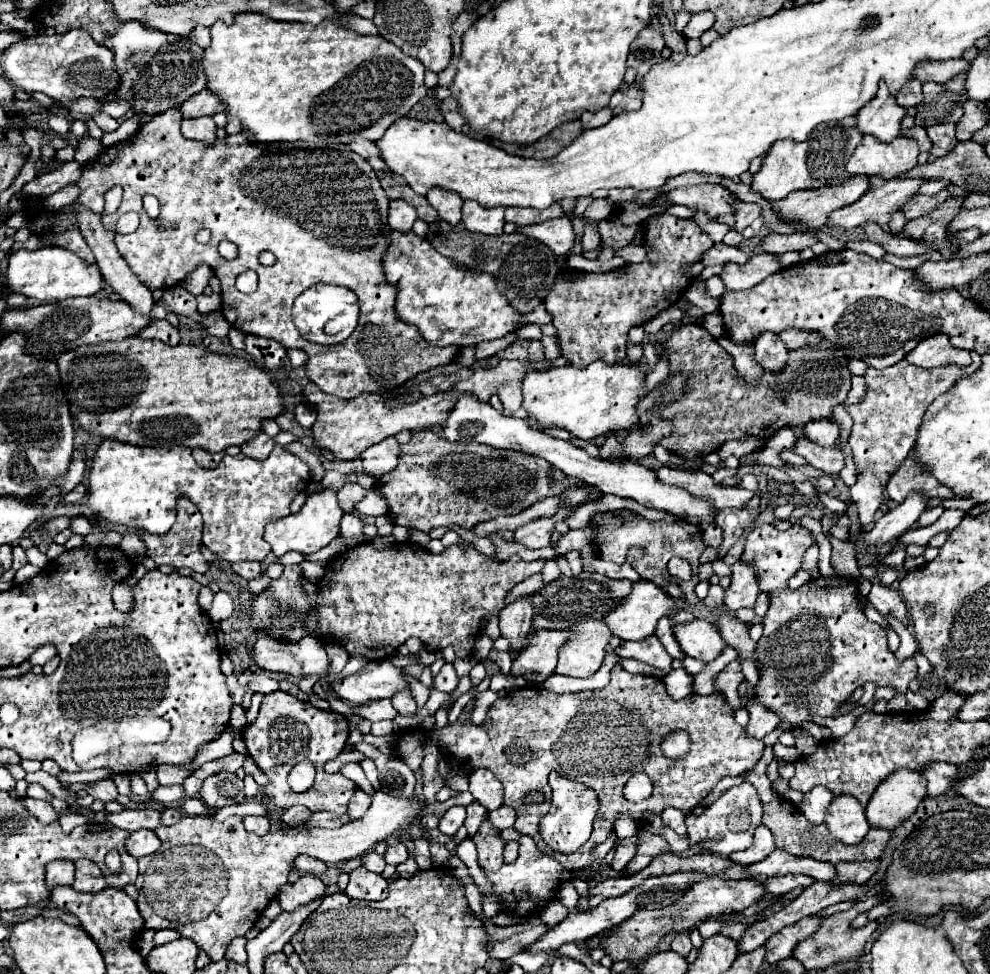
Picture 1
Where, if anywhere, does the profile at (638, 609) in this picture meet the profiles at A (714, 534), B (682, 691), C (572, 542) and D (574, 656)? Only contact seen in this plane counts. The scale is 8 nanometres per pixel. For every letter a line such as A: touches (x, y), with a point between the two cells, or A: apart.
A: apart
B: apart
C: apart
D: touches (607, 625)

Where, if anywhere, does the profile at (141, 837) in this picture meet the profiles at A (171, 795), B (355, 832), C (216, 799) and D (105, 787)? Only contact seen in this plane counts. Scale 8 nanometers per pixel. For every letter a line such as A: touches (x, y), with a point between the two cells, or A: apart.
A: apart
B: touches (158, 849)
C: apart
D: apart

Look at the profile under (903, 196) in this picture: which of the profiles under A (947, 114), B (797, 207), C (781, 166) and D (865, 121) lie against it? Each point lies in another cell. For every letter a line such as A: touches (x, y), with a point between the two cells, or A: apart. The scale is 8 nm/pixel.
A: apart
B: touches (850, 204)
C: apart
D: apart

